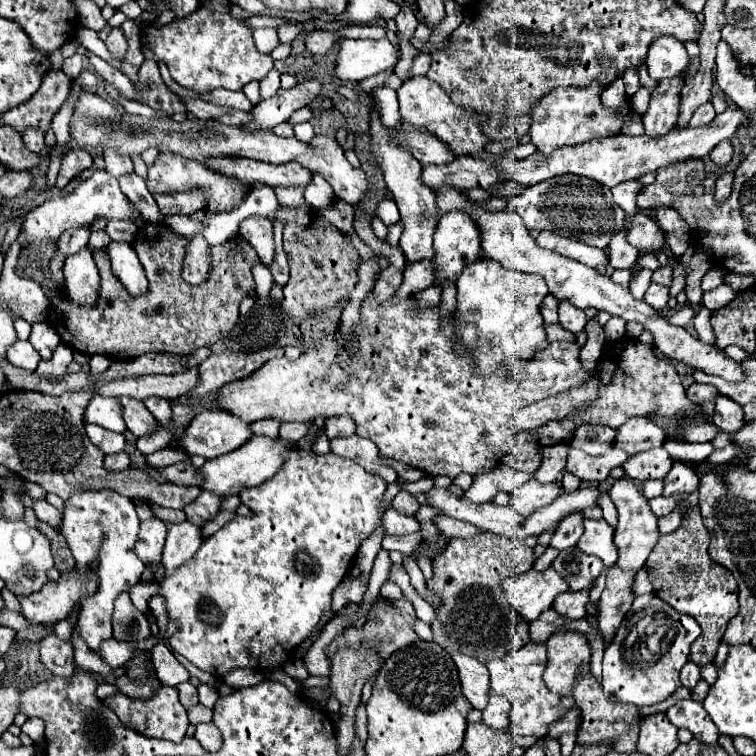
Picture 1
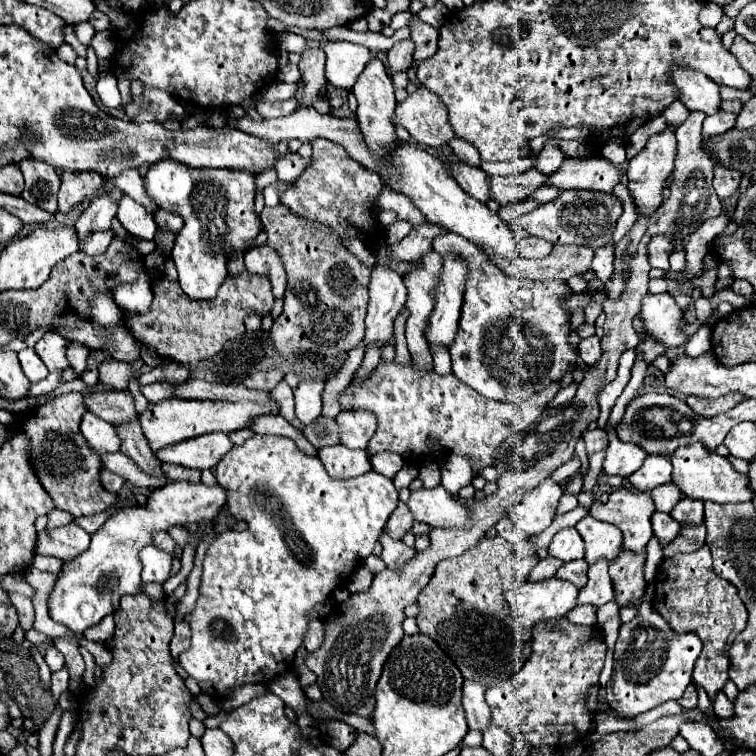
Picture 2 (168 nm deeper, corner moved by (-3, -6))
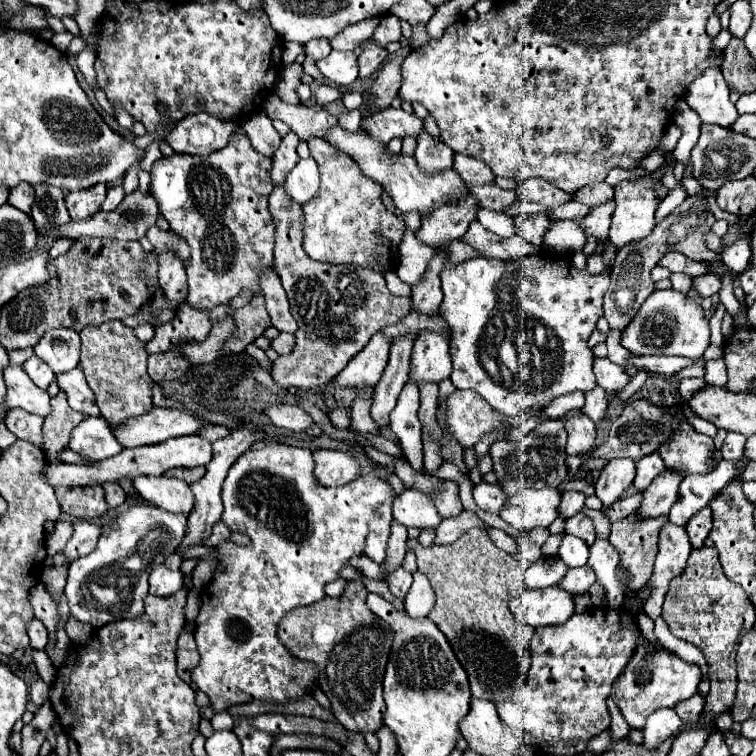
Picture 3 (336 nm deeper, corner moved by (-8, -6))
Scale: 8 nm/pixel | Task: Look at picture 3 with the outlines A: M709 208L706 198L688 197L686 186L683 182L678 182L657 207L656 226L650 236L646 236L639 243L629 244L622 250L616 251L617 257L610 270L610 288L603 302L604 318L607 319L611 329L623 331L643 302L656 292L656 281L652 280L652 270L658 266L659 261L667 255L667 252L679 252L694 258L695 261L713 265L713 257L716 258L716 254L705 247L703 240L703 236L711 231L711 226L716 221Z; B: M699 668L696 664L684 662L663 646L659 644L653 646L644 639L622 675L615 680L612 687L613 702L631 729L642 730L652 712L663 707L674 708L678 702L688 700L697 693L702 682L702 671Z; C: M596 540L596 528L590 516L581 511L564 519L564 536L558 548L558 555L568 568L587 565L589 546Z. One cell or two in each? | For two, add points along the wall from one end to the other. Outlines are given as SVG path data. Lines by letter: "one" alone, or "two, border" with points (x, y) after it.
A: two, border (687, 196), (672, 211), (656, 224)
B: one
C: two, border (564, 535), (571, 533), (589, 545)

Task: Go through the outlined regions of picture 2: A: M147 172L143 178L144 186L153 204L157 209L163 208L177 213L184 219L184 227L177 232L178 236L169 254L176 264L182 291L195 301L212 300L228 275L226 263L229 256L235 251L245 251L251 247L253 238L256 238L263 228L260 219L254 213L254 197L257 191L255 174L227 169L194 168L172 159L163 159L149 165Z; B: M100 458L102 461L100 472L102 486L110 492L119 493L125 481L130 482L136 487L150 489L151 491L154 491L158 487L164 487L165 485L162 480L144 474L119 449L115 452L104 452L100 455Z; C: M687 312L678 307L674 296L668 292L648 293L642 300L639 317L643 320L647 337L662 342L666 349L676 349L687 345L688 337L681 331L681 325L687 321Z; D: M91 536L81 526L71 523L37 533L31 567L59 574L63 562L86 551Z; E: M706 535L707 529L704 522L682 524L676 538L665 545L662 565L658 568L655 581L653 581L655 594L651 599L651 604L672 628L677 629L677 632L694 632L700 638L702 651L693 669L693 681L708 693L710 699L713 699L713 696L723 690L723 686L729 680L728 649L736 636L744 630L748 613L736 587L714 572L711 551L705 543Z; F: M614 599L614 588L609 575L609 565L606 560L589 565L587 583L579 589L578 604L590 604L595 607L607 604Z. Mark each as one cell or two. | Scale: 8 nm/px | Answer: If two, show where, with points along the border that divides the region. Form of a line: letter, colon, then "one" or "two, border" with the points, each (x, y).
A: one
B: two, border (101, 467), (106, 467), (118, 473), (123, 477), (124, 481)
C: one
D: two, border (35, 554), (54, 555), (63, 561)
E: two, border (705, 543), (694, 551), (678, 552), (663, 559)
F: one

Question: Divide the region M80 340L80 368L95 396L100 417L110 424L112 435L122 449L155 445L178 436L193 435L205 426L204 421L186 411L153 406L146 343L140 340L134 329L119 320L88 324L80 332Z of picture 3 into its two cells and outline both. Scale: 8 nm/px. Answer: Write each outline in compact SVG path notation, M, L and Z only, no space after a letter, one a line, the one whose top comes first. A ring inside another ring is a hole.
M112 320L103 324L88 324L80 332L80 368L87 385L95 396L100 417L115 427L134 416L147 414L153 408L151 378L148 374L148 353L134 329L122 321Z
M153 406L147 414L142 416L134 416L123 423L110 426L112 435L115 435L117 442L119 442L122 449L143 447L146 445L155 445L177 438L178 436L188 436L196 434L200 428L205 426L204 421L189 415L186 411L177 410L176 408L157 407Z

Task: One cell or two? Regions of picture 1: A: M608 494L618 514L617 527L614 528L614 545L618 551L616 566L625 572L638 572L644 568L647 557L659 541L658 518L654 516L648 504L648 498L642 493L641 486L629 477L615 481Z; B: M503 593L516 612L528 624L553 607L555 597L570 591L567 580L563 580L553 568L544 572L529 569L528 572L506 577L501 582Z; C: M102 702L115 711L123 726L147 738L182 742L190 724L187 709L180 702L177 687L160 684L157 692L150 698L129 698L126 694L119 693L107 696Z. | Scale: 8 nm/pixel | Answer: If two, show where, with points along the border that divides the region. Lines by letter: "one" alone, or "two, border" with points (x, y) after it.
A: one
B: one
C: one

